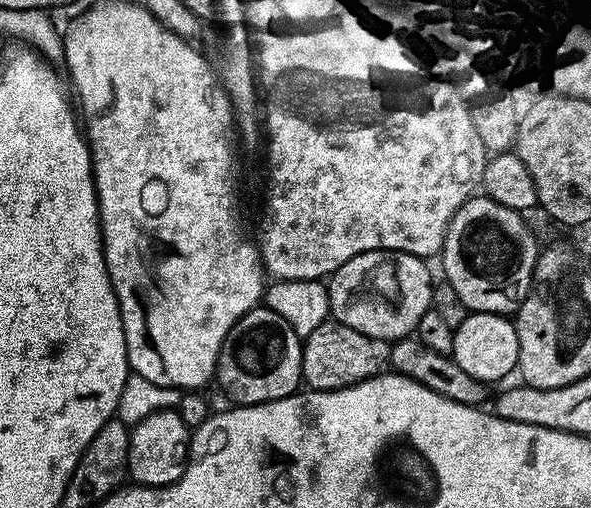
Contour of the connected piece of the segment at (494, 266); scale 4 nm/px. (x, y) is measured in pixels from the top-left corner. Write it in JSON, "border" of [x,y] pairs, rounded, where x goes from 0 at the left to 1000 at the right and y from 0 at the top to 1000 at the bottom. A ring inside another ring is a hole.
{"border":[[[819,380],[802,382],[770,419],[753,461],[753,484],[743,496],[743,512],[753,524],[750,549],[761,557],[787,594],[795,614],[829,612],[832,620],[860,622],[873,614],[902,561],[902,526],[909,518],[912,484],[898,449],[888,441],[890,425]]]}

